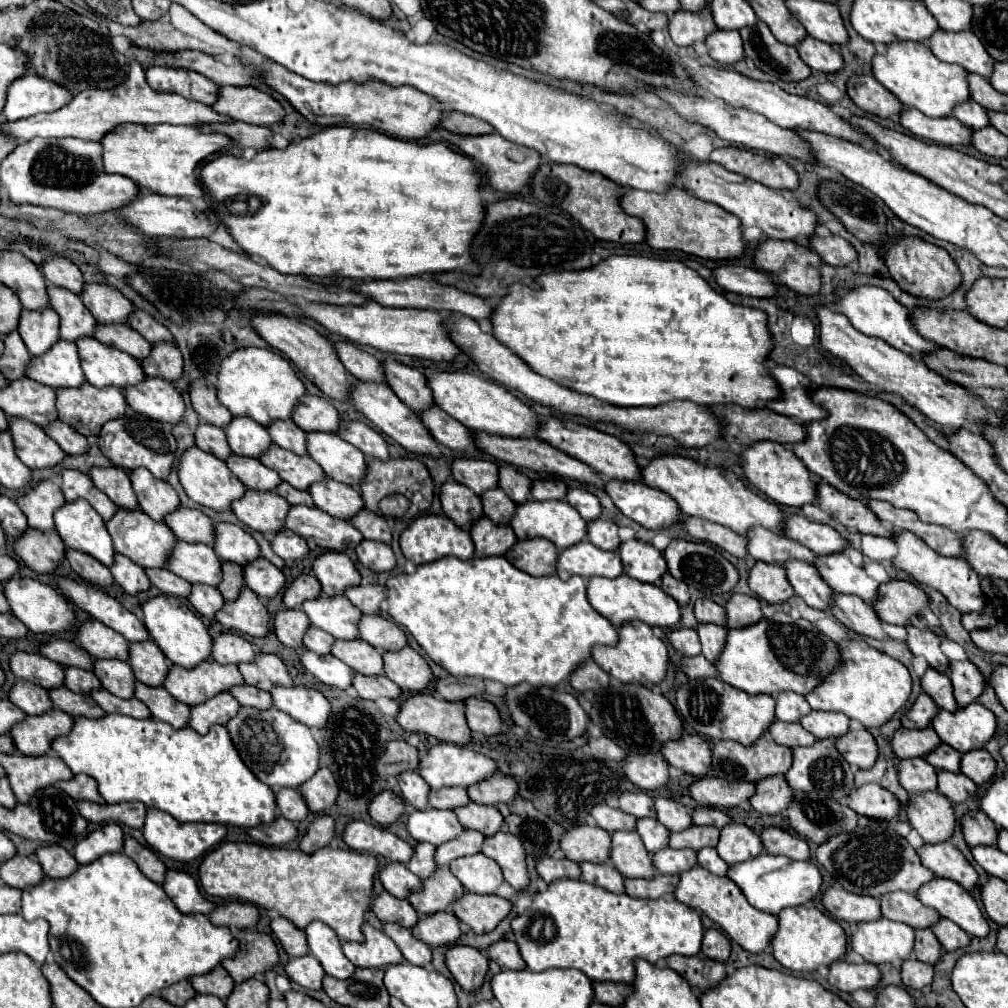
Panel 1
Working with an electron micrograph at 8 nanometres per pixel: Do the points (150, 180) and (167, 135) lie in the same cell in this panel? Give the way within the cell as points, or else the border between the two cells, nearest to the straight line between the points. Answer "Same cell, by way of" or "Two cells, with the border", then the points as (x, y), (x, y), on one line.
Same cell, by way of (169, 145)

